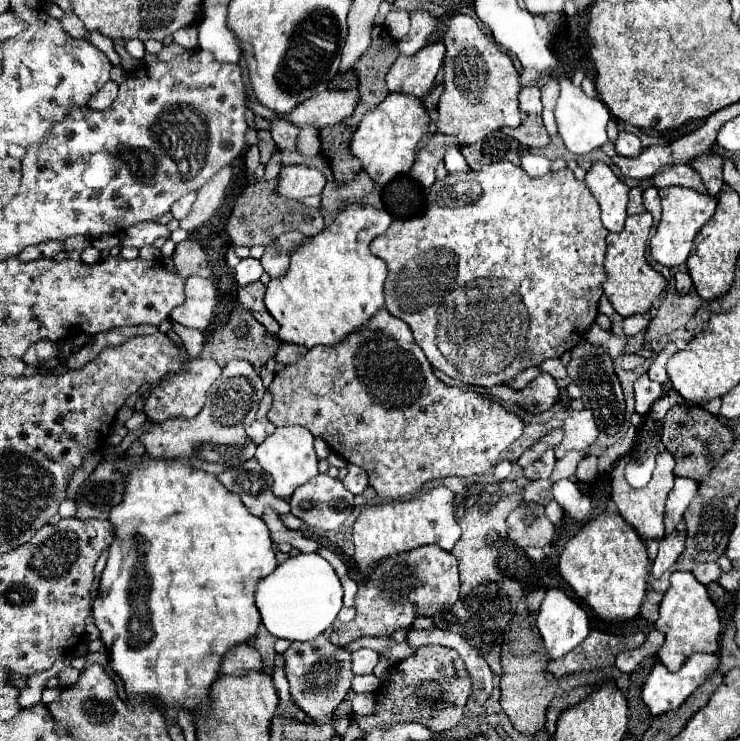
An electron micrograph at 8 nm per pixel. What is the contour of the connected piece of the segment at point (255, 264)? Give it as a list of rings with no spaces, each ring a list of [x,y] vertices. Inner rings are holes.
[[[241,259],[239,265],[235,267],[235,279],[241,287],[249,285],[249,283],[255,283],[259,281],[263,275],[263,267],[261,267],[261,261],[259,259]]]

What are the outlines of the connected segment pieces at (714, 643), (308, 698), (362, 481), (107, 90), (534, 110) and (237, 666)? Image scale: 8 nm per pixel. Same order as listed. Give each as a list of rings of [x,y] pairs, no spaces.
[[[673,573],[671,575],[671,587],[667,589],[663,601],[659,619],[655,623],[659,631],[665,633],[665,643],[659,649],[659,661],[669,669],[677,671],[683,661],[693,653],[717,653],[719,651],[719,635],[721,635],[721,621],[717,607],[709,599],[707,587],[699,583],[693,573]]]
[[[327,635],[313,641],[295,641],[291,647],[283,653],[285,657],[285,673],[291,685],[291,697],[293,701],[313,719],[319,719],[323,715],[331,715],[335,707],[345,699],[347,691],[351,689],[351,657],[347,651],[335,647],[329,643]]]
[[[349,465],[347,469],[349,469],[349,473],[347,473],[347,477],[343,479],[345,489],[349,489],[349,491],[355,493],[355,495],[363,493],[363,489],[367,487],[367,473],[365,473],[361,467],[357,467],[357,465]]]
[[[107,81],[107,85],[103,85],[97,93],[93,93],[93,97],[89,99],[89,107],[91,109],[109,109],[111,103],[115,101],[117,97],[117,83],[115,81]]]
[[[523,87],[519,93],[519,109],[525,115],[541,115],[541,89],[539,87]]]
[[[241,643],[241,645],[235,645],[233,649],[229,649],[229,653],[225,653],[225,657],[221,661],[223,675],[241,675],[251,669],[261,671],[263,661],[261,661],[261,655],[247,643]]]

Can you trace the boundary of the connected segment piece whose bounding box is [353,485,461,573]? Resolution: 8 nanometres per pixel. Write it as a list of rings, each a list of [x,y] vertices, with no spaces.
[[[437,485],[409,501],[389,501],[389,503],[363,507],[357,521],[353,523],[353,543],[355,543],[353,557],[359,569],[367,573],[379,559],[395,553],[411,551],[421,545],[437,543],[441,549],[451,551],[459,537],[461,537],[461,529],[453,513],[453,491],[443,485]]]

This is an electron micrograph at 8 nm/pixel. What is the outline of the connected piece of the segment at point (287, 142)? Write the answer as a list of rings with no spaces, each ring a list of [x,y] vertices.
[[[247,101],[247,107],[255,115],[261,115],[261,117],[265,117],[271,123],[271,135],[273,135],[273,139],[275,139],[279,149],[295,149],[295,139],[299,135],[299,127],[297,125],[291,125],[289,121],[281,119],[279,115],[275,115],[273,111],[269,111],[267,107],[263,107],[259,103]]]

